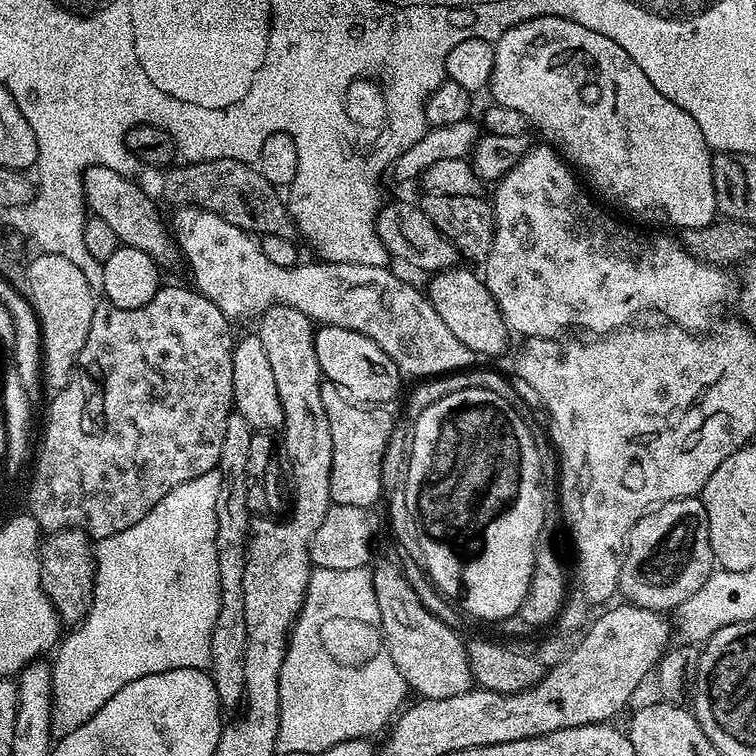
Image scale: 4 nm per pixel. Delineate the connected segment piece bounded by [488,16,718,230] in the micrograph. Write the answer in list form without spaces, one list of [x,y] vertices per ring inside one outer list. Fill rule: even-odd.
[[[557,16],[524,20],[494,41],[494,70],[488,88],[495,103],[526,114],[529,125],[537,124],[562,152],[564,147],[563,155],[577,169],[584,168],[585,177],[596,176],[600,184],[608,184],[616,192],[615,203],[621,209],[628,204],[632,208],[644,208],[644,212],[660,216],[660,226],[677,224],[680,230],[701,228],[717,219],[712,173],[714,152],[702,130],[698,130],[698,122],[682,106],[662,95],[654,82],[642,74],[642,66],[618,42],[610,42],[606,34]]]

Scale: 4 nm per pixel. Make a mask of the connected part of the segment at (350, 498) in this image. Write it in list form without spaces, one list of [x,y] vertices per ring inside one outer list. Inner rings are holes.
[[[332,380],[320,385],[322,406],[330,422],[332,469],[330,494],[333,504],[372,508],[384,492],[384,455],[392,440],[392,416],[384,406],[369,406],[349,398]]]

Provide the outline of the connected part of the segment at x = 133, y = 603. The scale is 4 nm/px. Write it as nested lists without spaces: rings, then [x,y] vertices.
[[[219,470],[200,474],[198,478],[192,478],[190,482],[182,482],[178,486],[174,486],[174,490],[170,490],[170,494],[166,494],[166,498],[162,498],[162,502],[158,502],[158,506],[154,506],[154,510],[150,510],[150,514],[146,514],[146,518],[142,518],[142,522],[130,526],[130,530],[122,530],[118,534],[107,536],[106,539],[95,545],[96,585],[92,595],[92,608],[88,611],[88,615],[84,617],[78,630],[69,631],[72,633],[69,636],[67,633],[63,637],[54,652],[56,661],[51,661],[50,664],[52,670],[52,698],[54,701],[52,706],[53,737],[59,738],[78,730],[78,726],[82,726],[87,722],[99,708],[106,706],[106,702],[110,698],[114,698],[124,686],[138,678],[146,678],[148,674],[170,672],[175,668],[207,669],[211,665],[212,635],[220,614],[220,574],[218,572],[216,535],[218,534],[218,494],[223,485],[224,473]]]

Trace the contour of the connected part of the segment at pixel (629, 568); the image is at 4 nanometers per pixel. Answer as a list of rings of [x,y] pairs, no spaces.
[[[682,496],[674,500],[668,500],[665,504],[658,504],[655,508],[644,513],[644,517],[639,520],[630,530],[628,535],[628,543],[624,550],[624,564],[620,568],[620,586],[619,591],[624,592],[623,599],[629,604],[637,604],[640,608],[649,608],[655,612],[667,613],[667,608],[671,610],[679,609],[682,602],[686,602],[686,598],[690,598],[690,594],[696,593],[702,586],[702,582],[706,582],[706,578],[714,571],[714,559],[712,557],[710,546],[710,530],[707,524],[707,512],[700,498],[695,496]]]

